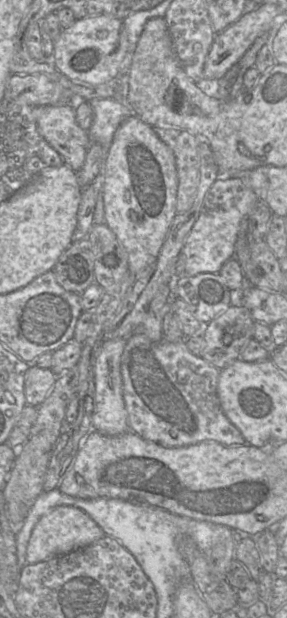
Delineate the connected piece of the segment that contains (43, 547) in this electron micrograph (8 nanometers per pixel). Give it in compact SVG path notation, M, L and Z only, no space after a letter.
M57 506L35 524L27 545L26 562L35 564L69 553L92 544L104 535L98 524L83 510L72 506Z

